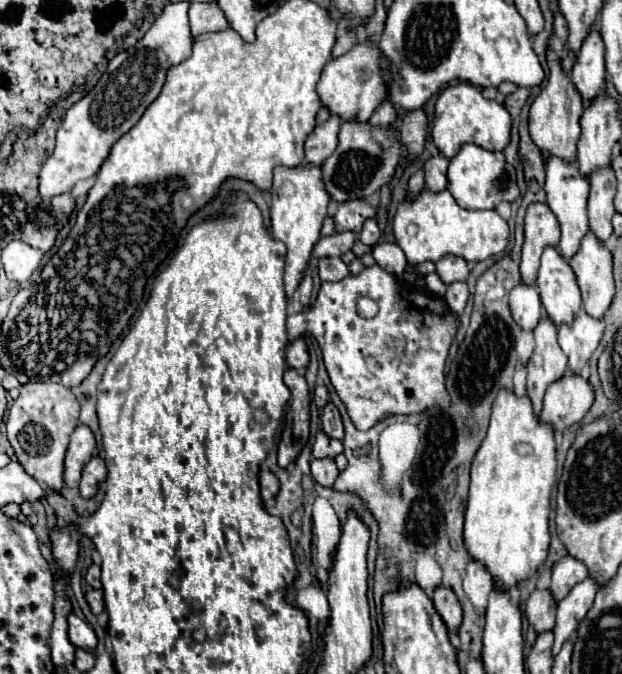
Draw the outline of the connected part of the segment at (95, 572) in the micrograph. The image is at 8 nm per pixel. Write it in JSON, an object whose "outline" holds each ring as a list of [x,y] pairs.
{"outline":[[[91,564],[87,574],[85,574],[85,582],[93,588],[101,588],[101,568],[97,564]]]}

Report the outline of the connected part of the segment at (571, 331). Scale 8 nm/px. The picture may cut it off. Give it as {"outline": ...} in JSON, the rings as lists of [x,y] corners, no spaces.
{"outline":[[[581,310],[571,324],[559,326],[559,346],[569,358],[569,370],[575,370],[575,374],[581,372],[599,346],[603,330],[605,320],[591,318],[585,310]]]}

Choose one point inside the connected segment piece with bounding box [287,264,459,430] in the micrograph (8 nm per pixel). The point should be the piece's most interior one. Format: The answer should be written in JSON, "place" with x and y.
{"place":[394,363]}

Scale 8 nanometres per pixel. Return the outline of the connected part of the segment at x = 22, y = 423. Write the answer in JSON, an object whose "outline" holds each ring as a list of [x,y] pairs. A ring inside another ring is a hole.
{"outline":[[[31,382],[21,386],[21,396],[13,402],[7,416],[7,438],[17,454],[19,464],[35,480],[43,482],[49,490],[63,494],[63,460],[69,444],[69,436],[79,424],[79,402],[73,392],[53,382]]]}

